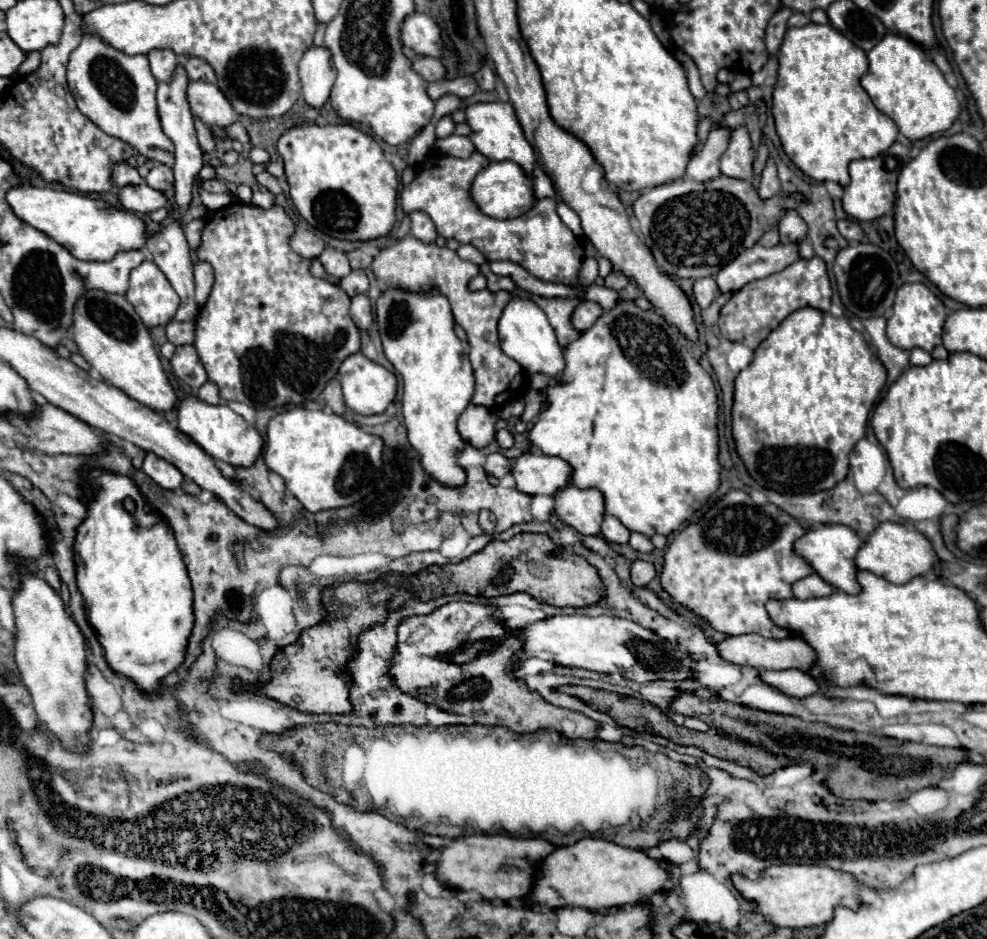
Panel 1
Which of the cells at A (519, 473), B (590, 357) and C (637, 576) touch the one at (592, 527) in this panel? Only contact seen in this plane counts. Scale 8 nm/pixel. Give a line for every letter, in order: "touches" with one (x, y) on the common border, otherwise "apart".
A: touches (559, 489)
B: touches (592, 488)
C: apart

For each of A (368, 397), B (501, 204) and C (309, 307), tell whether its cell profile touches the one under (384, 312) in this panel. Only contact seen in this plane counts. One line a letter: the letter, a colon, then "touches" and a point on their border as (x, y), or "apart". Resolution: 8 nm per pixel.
A: touches (398, 380)
B: apart
C: apart

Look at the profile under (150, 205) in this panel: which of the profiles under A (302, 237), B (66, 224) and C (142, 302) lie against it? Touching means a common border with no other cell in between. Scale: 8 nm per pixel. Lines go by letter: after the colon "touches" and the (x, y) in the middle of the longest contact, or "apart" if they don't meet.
A: apart
B: touches (130, 210)
C: apart

